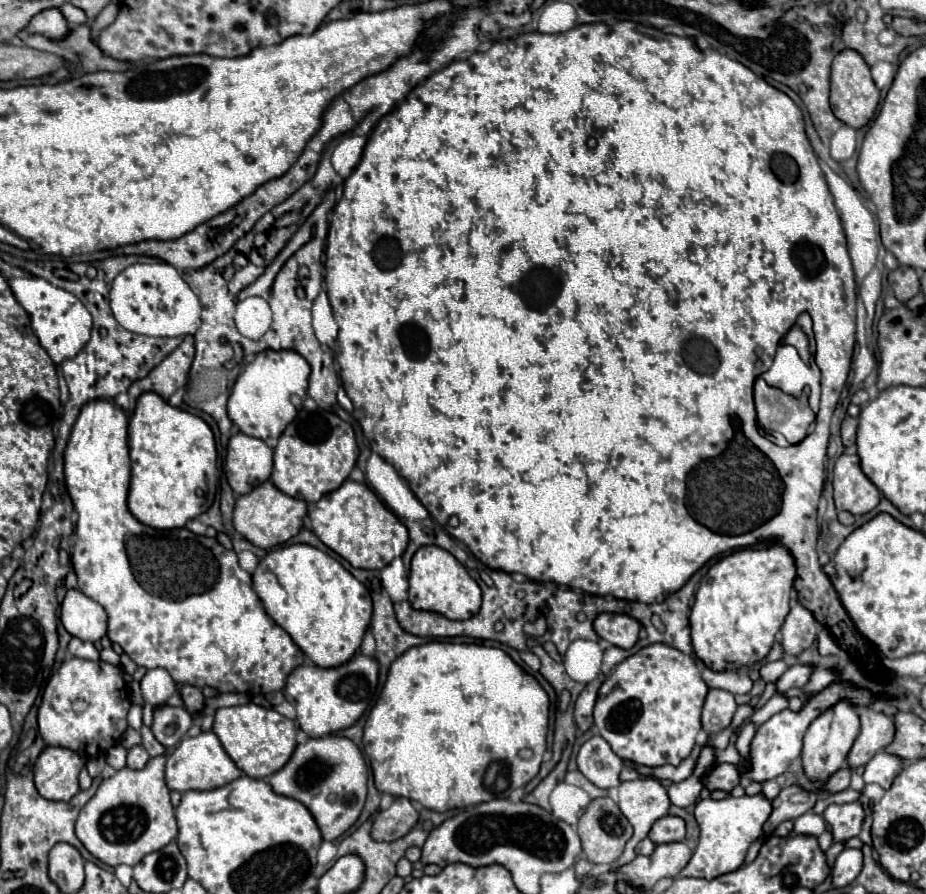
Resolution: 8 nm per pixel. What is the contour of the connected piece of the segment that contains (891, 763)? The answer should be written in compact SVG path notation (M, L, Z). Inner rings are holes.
M879 750L873 760L865 766L865 772L863 772L863 782L869 786L869 784L879 784L881 788L889 788L895 774L903 768L903 762L897 758L897 756L891 756L887 754L885 750Z

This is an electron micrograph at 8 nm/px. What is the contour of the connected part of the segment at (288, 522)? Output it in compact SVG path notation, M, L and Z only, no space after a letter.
M271 480L255 486L249 494L239 496L235 502L235 512L233 512L233 524L239 534L243 534L251 544L259 548L275 548L291 540L301 528L303 528L303 518L307 516L307 502L299 498L291 498L277 490Z

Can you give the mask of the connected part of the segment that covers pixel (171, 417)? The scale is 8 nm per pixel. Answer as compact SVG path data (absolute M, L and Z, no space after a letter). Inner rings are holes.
M143 392L137 400L129 422L129 452L131 452L131 488L129 510L145 526L171 530L183 528L187 520L197 518L213 504L217 492L217 448L211 428L195 414L171 406L155 392Z

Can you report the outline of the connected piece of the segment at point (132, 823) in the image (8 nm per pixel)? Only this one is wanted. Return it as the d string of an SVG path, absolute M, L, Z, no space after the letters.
M165 756L151 758L143 770L123 768L101 782L95 796L81 810L75 824L83 846L107 866L135 866L149 852L161 850L177 838L175 808L165 786Z

